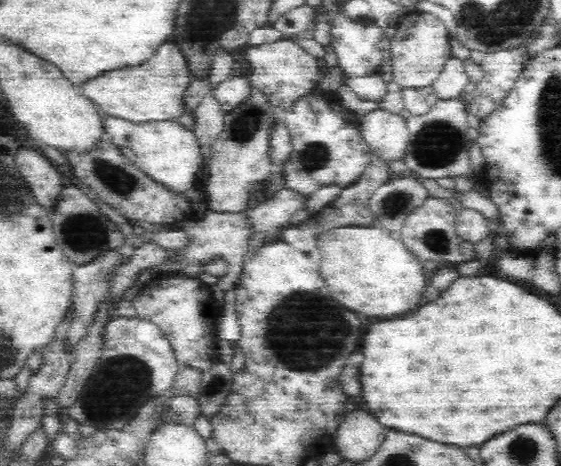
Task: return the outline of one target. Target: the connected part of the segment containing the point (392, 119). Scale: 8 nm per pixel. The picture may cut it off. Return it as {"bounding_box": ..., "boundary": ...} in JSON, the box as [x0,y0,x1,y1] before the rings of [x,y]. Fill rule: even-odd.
{"bounding_box":[358,108,409,159],"boundary":[[[377,108],[358,116],[364,140],[374,148],[378,146],[386,158],[400,159],[409,141],[406,118],[400,113]]]}

